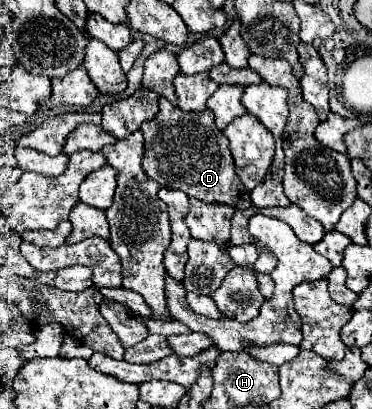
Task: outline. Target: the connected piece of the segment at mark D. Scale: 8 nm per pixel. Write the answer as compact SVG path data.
M161 97L159 113L141 125L141 133L145 137L143 171L149 179L161 187L185 191L203 203L225 203L237 211L251 207L251 201L241 201L247 199L247 191L235 175L229 141L217 129L209 109L203 113L185 113Z

